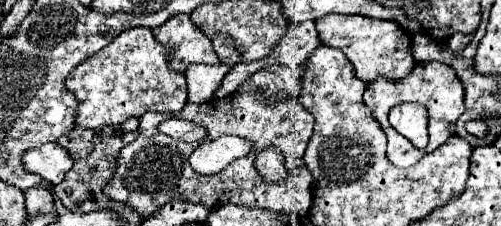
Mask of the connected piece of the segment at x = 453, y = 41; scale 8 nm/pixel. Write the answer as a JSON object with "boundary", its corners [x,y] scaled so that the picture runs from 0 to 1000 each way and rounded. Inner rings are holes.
{"boundary":[[[906,150],[898,168],[898,186],[894,186],[894,212],[902,230],[918,230],[918,221],[926,221],[938,195],[938,168],[942,168],[942,150]]]}

